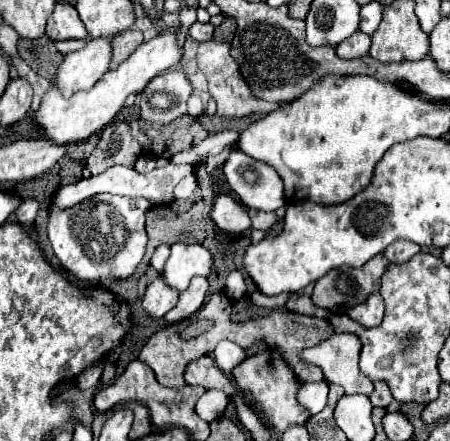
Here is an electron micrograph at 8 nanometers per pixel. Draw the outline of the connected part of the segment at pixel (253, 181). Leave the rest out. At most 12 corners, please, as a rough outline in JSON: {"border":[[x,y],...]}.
{"border":[[232,150],[224,176],[244,206],[276,212],[286,204],[272,166]]}

